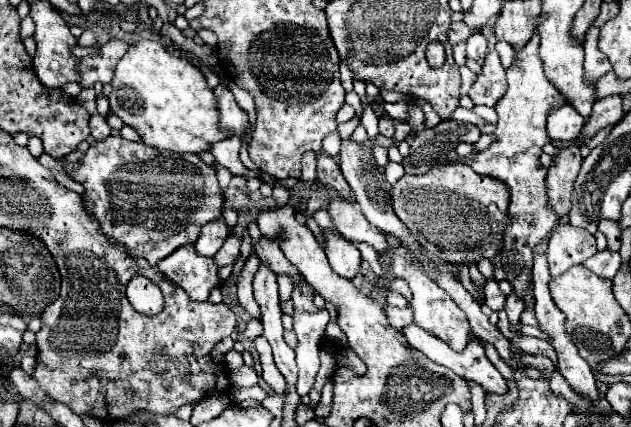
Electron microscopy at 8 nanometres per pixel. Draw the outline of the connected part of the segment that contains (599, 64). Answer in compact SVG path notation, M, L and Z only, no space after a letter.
M591 27L587 33L587 39L585 39L585 45L583 45L583 49L585 49L583 73L587 75L587 79L595 79L595 81L611 71L611 63L597 47L597 35L599 35L599 29Z

